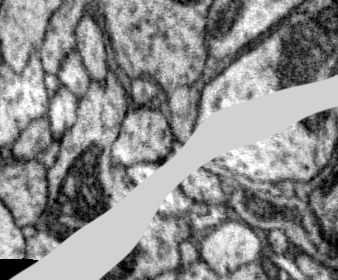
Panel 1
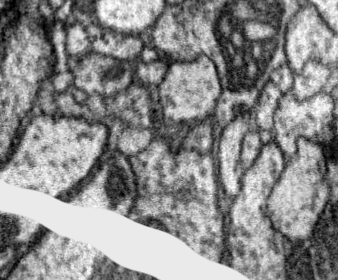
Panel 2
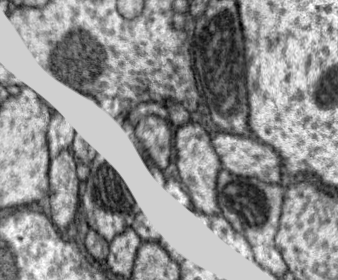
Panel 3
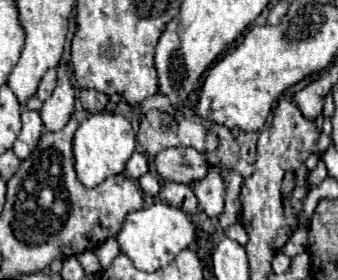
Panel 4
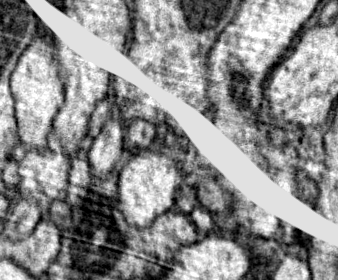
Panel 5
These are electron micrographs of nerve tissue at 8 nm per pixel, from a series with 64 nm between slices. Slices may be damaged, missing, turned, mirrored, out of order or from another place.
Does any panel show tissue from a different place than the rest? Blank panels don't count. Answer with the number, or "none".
3

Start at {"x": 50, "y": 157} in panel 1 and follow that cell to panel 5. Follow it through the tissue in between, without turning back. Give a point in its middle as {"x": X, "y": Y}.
{"x": 62, "y": 214}

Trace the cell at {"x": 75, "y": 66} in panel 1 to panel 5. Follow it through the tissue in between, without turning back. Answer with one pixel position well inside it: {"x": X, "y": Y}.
{"x": 104, "y": 113}

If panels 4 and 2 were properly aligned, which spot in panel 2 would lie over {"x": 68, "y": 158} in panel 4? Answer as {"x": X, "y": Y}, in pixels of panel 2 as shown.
{"x": 227, "y": 72}

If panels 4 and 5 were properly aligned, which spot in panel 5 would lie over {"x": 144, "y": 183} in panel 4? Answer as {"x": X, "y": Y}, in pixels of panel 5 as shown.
{"x": 195, "y": 216}

